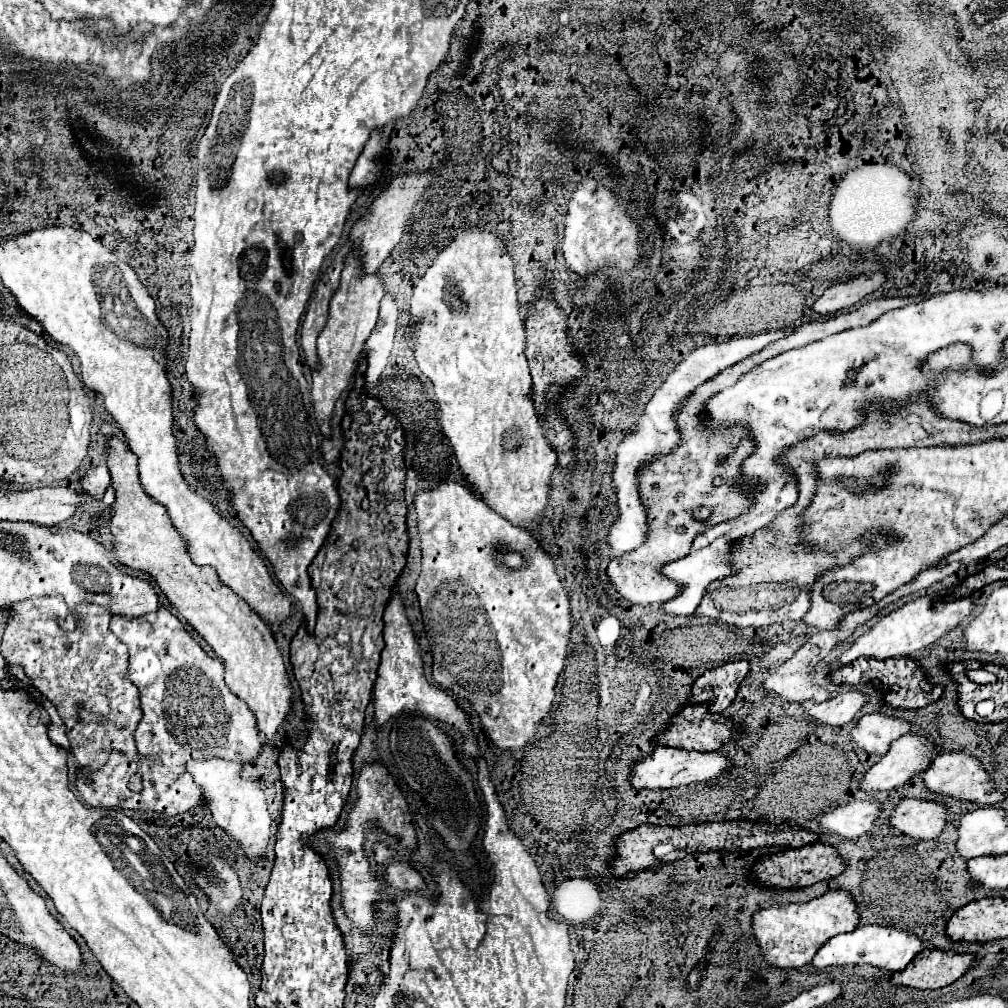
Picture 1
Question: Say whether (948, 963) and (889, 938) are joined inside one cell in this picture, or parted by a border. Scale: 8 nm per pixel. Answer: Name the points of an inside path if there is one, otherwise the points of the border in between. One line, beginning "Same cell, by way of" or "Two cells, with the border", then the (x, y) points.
Two cells, with the border (889, 974), (899, 972), (904, 970), (904, 968), (907, 968), (908, 964), (910, 964), (910, 962), (923, 949)

